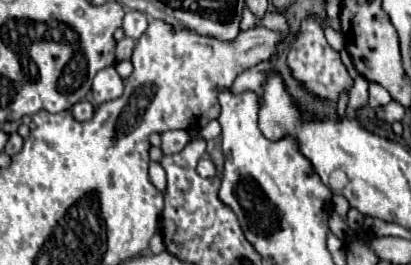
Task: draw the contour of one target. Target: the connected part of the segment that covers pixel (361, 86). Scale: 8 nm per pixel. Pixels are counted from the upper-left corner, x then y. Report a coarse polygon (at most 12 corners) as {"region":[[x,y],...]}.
{"region":[[356,77],[350,89],[348,117],[368,103],[368,81]]}

